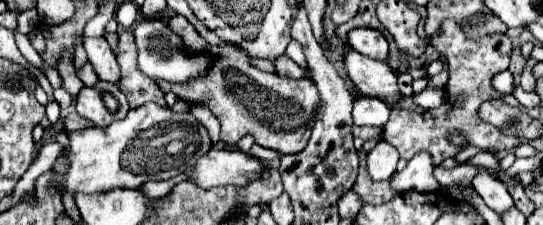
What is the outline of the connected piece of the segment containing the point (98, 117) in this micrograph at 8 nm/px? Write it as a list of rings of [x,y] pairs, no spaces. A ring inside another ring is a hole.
[[[98,81],[98,87],[84,85],[76,97],[76,111],[96,127],[108,127],[110,123],[124,119],[128,109],[124,93],[116,85],[104,81]]]

